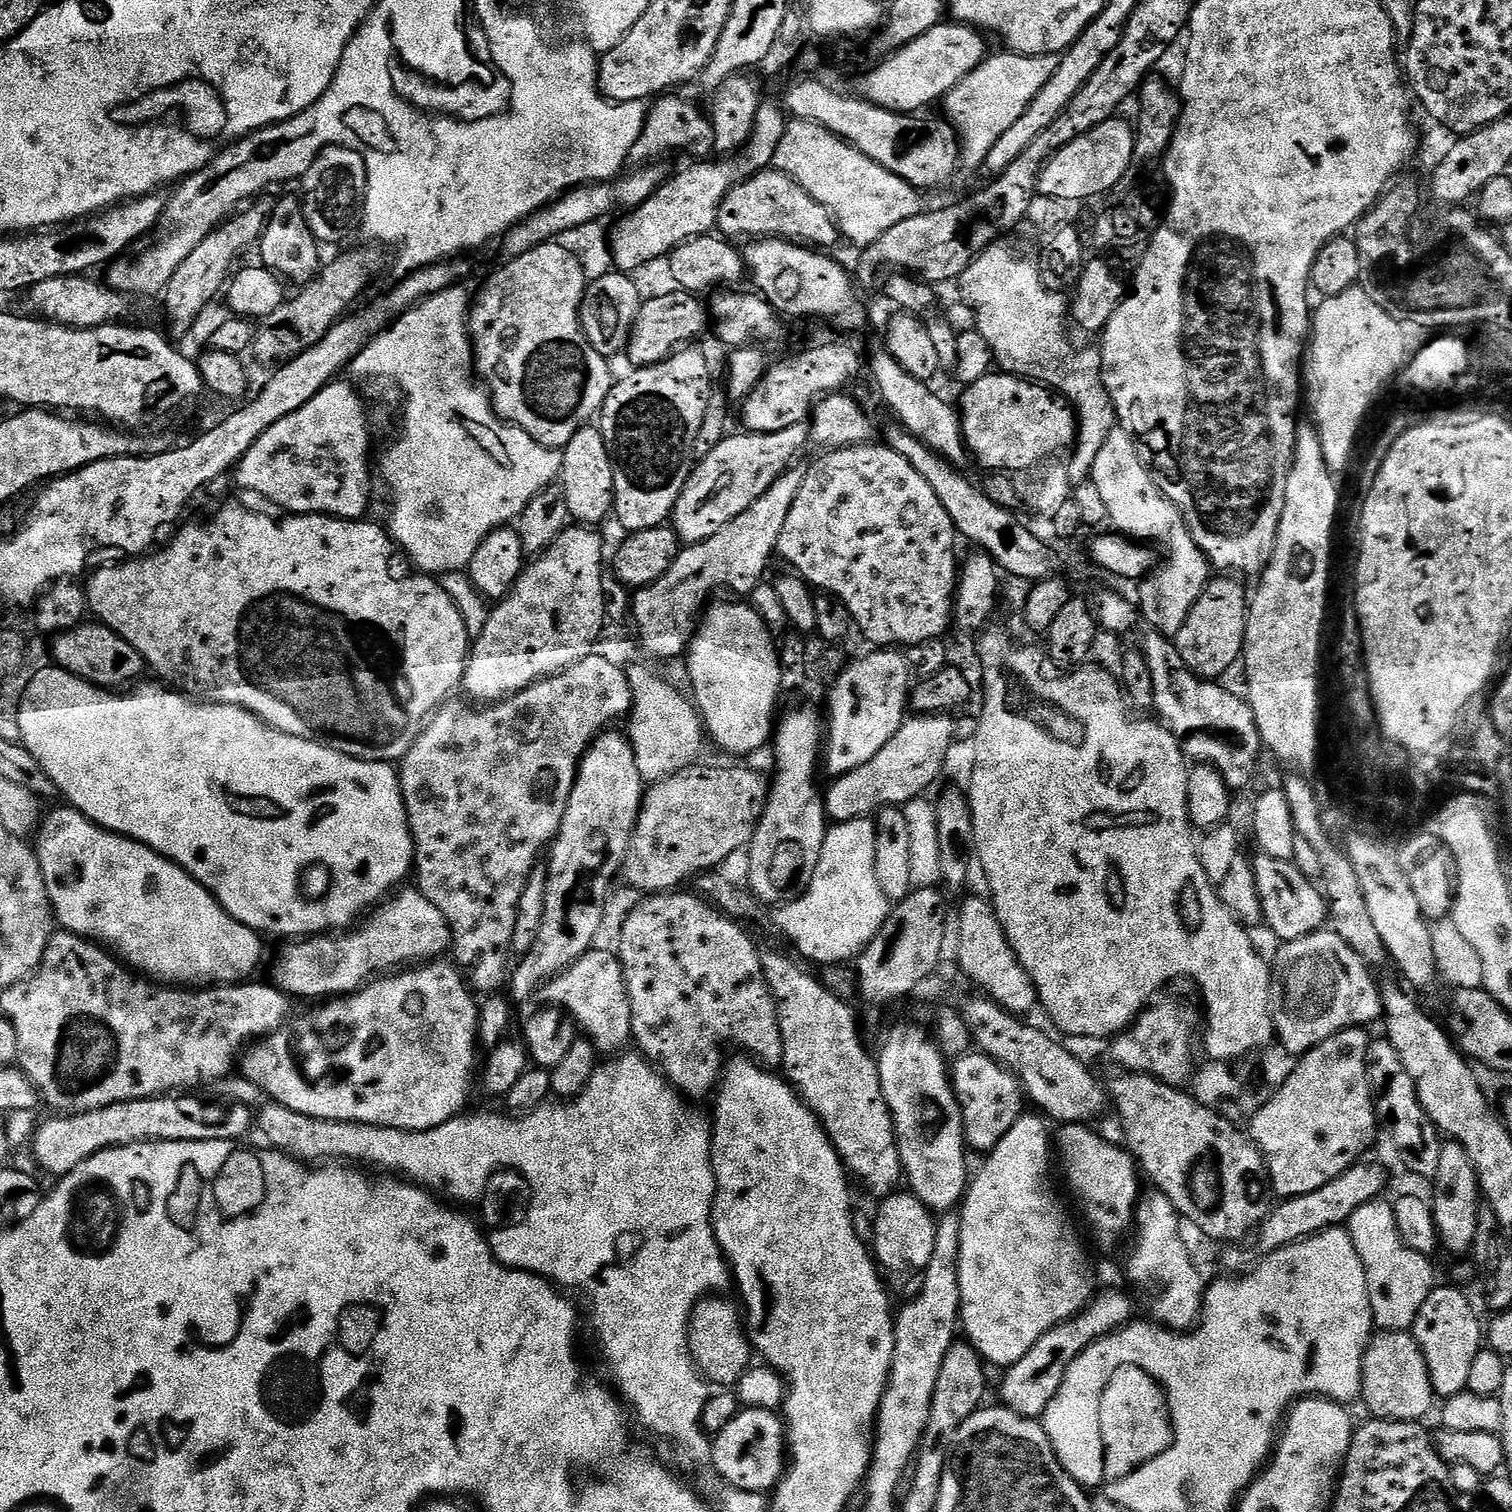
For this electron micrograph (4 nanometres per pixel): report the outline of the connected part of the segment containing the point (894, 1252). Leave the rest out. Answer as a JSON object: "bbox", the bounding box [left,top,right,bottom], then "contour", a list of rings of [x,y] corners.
{"bbox":[870,1191,937,1273],"contour":[[[893,1191],[879,1201],[880,1209],[876,1212],[876,1221],[872,1224],[870,1248],[874,1260],[885,1273],[916,1273],[928,1267],[931,1255],[934,1254],[937,1217],[929,1211],[911,1191]]]}

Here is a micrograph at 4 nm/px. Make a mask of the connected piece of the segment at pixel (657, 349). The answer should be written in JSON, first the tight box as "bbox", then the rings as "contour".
{"bbox":[626,290,704,369],"contour":[[[671,290],[656,296],[653,300],[645,299],[640,306],[638,318],[629,334],[626,357],[633,369],[648,368],[667,360],[681,346],[691,345],[704,332],[704,308],[691,292]]]}

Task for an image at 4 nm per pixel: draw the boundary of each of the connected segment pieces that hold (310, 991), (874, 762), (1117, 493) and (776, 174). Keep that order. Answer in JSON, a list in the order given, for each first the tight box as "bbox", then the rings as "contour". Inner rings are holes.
[{"bbox":[271,887,452,1002],"contour":[[[401,887],[391,898],[373,907],[363,922],[357,923],[355,927],[343,934],[321,934],[285,943],[288,945],[277,954],[276,961],[272,964],[271,983],[289,997],[301,996],[304,1000],[312,1000],[308,1002],[316,1002],[321,998],[350,996],[360,991],[377,974],[404,970],[409,966],[416,966],[421,962],[432,962],[443,957],[440,955],[449,951],[452,942],[452,931],[448,929],[446,918],[442,910],[438,910],[438,906],[434,906],[434,902],[430,902],[430,898],[426,898],[420,892],[419,887],[408,887]]]},{"bbox":[822,714,953,822],"contour":[[[916,714],[905,719],[898,734],[866,766],[858,766],[858,770],[850,770],[850,774],[831,781],[828,792],[826,788],[822,796],[827,819],[832,822],[863,820],[879,813],[881,808],[903,806],[909,800],[923,797],[944,768],[948,747],[953,747],[952,722],[953,717],[948,714]]]},{"bbox":[1090,430,1210,637],"contour":[[[1113,430],[1106,442],[1102,442],[1102,450],[1098,450],[1098,458],[1094,458],[1090,482],[1098,488],[1098,495],[1106,504],[1107,519],[1110,524],[1112,520],[1117,533],[1140,542],[1153,540],[1164,551],[1168,561],[1139,581],[1138,612],[1143,619],[1144,616],[1148,619],[1149,629],[1161,636],[1175,637],[1210,579],[1208,561],[1185,528],[1179,510],[1160,493],[1151,471],[1136,453],[1132,437],[1125,432]]]},{"bbox":[716,170,838,250],"contour":[[[777,170],[754,174],[746,182],[730,189],[718,206],[716,228],[724,238],[779,238],[816,250],[832,250],[828,248],[834,247],[838,241],[838,231],[831,213],[816,202],[794,177]]]}]

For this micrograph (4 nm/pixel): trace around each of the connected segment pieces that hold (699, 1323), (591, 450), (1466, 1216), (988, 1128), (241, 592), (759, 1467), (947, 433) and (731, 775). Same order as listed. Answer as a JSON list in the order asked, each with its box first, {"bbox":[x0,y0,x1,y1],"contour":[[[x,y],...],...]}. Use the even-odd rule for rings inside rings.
[{"bbox":[688,1298,754,1386],"contour":[[[701,1298],[692,1309],[692,1317],[688,1319],[688,1354],[705,1381],[716,1386],[734,1386],[739,1382],[743,1372],[747,1372],[753,1359],[754,1349],[748,1343],[742,1316],[724,1300]]]},{"bbox":[558,427,614,526],"contour":[[[582,427],[574,434],[574,438],[570,438],[570,442],[562,450],[558,484],[563,489],[568,515],[577,525],[600,526],[596,524],[602,523],[607,516],[609,519],[614,508],[614,470],[599,427]]]},{"bbox":[1430,1142,1481,1252],"contour":[[[1455,1142],[1439,1145],[1434,1157],[1434,1174],[1436,1181],[1432,1184],[1430,1195],[1430,1219],[1434,1225],[1435,1235],[1444,1243],[1448,1252],[1464,1252],[1476,1236],[1476,1203],[1481,1203],[1480,1186],[1476,1182],[1476,1171],[1468,1161],[1463,1146]]]},{"bbox":[950,1050,1026,1154],"contour":[[[972,1050],[967,1056],[951,1061],[950,1081],[964,1124],[965,1145],[981,1154],[991,1152],[1008,1133],[1016,1117],[1025,1111],[1026,1097],[1019,1080],[996,1060],[991,1060],[979,1050]]]},{"bbox":[86,504,470,762],"contour":[[[228,504],[218,509],[205,524],[186,525],[161,552],[128,558],[125,564],[100,568],[92,577],[89,575],[86,583],[87,607],[99,623],[126,638],[126,642],[142,654],[145,665],[161,676],[157,677],[165,685],[189,698],[244,708],[282,734],[325,744],[359,760],[399,762],[420,736],[421,728],[432,713],[455,693],[452,692],[455,688],[461,687],[470,651],[466,622],[439,579],[428,574],[395,576],[392,573],[394,541],[381,525],[379,528],[376,524],[368,524],[367,519],[343,520],[337,516],[319,516],[316,512],[308,516],[288,514],[283,518],[285,520],[271,520],[240,504]]]},{"bbox":[710,1408,782,1493],"contour":[[[744,1408],[722,1430],[715,1433],[710,1444],[712,1467],[730,1486],[743,1492],[771,1493],[782,1475],[782,1420],[771,1408]]]},{"bbox":[872,346,970,465],"contour":[[[880,346],[872,352],[872,376],[876,379],[876,388],[884,399],[884,404],[893,412],[901,428],[918,438],[931,452],[941,460],[953,465],[969,463],[970,453],[964,446],[964,438],[960,433],[960,415],[940,396],[935,396],[923,380],[914,379],[906,374],[896,362],[887,347]]]},{"bbox":[622,768,770,894],"contour":[[[684,768],[678,774],[657,780],[644,793],[640,813],[628,842],[628,854],[624,857],[622,876],[639,894],[667,892],[681,887],[683,880],[711,873],[723,860],[736,851],[747,849],[752,835],[764,812],[770,787],[769,777],[752,768]]]}]

